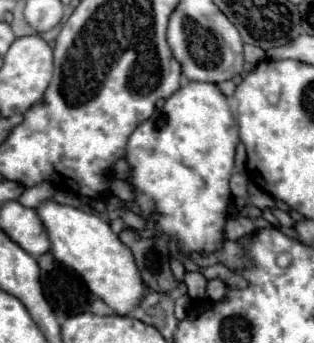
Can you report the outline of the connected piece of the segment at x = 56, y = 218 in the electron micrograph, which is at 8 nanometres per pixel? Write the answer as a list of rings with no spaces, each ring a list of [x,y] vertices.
[[[45,200],[35,210],[47,230],[53,258],[67,268],[73,268],[85,280],[91,294],[101,298],[121,316],[139,306],[147,288],[141,280],[131,250],[119,240],[117,234],[113,234],[111,226],[103,218],[55,200]]]

